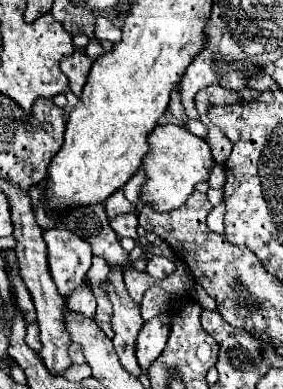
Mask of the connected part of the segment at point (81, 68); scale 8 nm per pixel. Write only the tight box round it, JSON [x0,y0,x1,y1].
[61,38,105,96]

